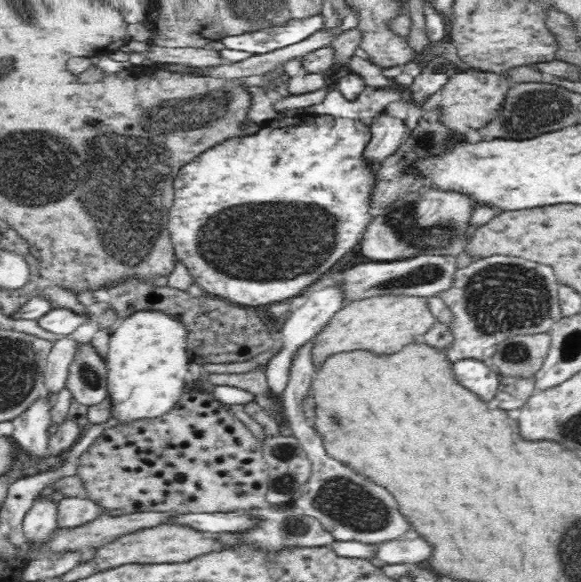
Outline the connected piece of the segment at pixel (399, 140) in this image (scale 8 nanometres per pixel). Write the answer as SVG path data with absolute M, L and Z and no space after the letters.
M385 113L373 118L370 132L369 155L373 155L373 159L381 159L381 163L375 165L383 167L383 161L399 151L406 139L408 128L399 119Z

